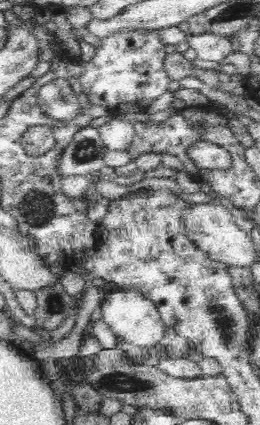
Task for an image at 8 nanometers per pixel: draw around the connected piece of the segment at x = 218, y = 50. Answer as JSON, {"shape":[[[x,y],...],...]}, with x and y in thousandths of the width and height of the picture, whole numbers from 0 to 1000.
{"shape":[[[769,75],[765,80],[727,80],[731,113],[762,127],[762,139],[792,146],[846,148],[877,127],[896,122],[885,85],[854,75]]]}

